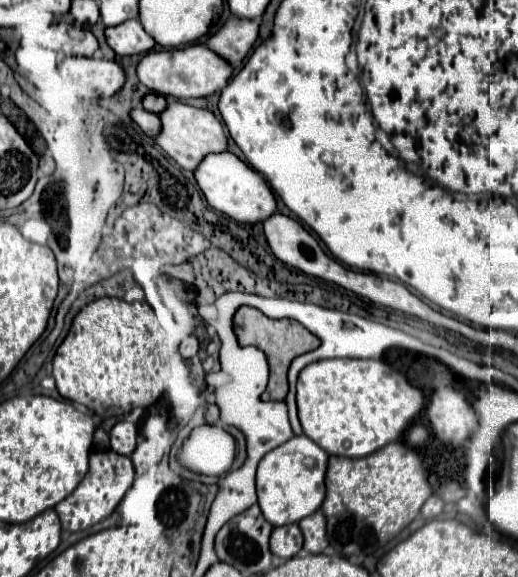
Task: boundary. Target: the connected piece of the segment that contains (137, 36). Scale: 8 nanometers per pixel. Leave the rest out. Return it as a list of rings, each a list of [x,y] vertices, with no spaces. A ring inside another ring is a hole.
[[[129,19],[127,23],[107,27],[105,29],[107,45],[117,55],[135,55],[135,53],[147,53],[155,47],[155,41],[151,35],[145,33],[143,25],[137,19]]]

